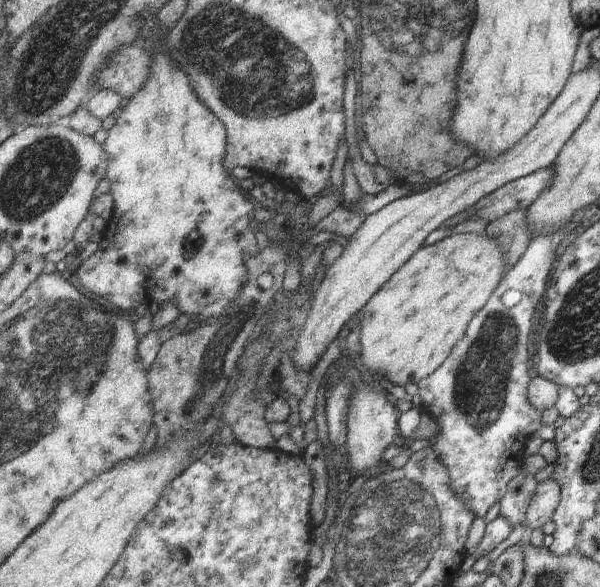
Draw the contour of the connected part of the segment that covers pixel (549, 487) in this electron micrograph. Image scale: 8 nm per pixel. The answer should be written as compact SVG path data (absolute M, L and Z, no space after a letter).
M553 478L542 481L536 487L526 513L529 530L542 528L545 523L552 521L561 499L560 491L560 485Z

